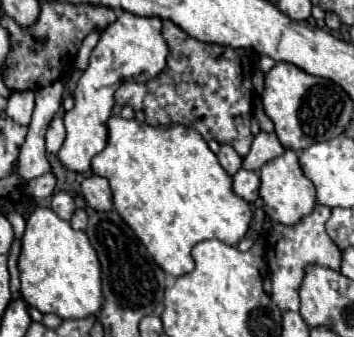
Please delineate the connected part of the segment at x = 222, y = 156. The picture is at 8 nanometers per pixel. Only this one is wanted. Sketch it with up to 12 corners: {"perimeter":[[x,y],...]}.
{"perimeter":[[230,145],[220,147],[218,159],[228,175],[242,167],[242,157]]}

